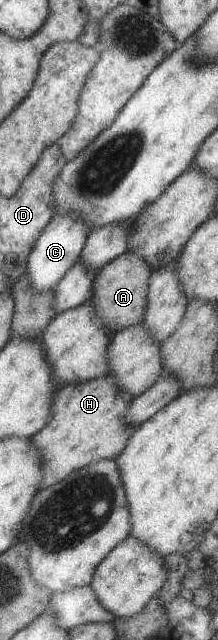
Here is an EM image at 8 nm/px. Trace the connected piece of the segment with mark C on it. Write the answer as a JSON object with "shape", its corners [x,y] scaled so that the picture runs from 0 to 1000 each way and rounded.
{"shape":[[[330,334],[243,338],[243,344],[156,378],[147,394],[128,397],[119,428],[128,428],[138,447],[165,456],[248,452],[266,441],[303,431],[303,425],[362,408],[367,394],[394,381],[404,366],[413,366],[413,356],[385,350],[385,344],[367,338],[330,338]]]}

